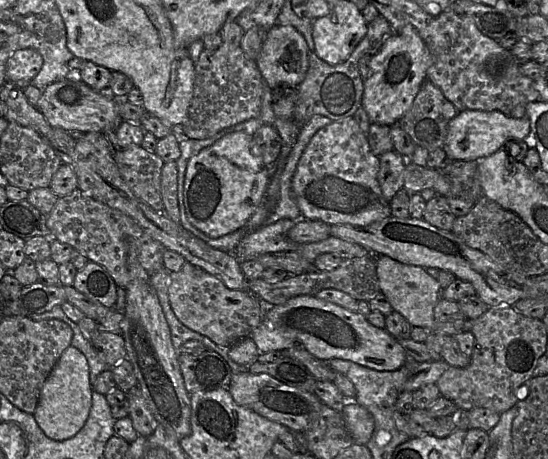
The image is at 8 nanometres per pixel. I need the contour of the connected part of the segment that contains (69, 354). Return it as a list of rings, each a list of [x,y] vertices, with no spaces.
[[[75,347],[64,350],[47,377],[33,413],[34,419],[44,434],[56,441],[75,436],[88,419],[92,406],[93,388],[89,380],[89,365],[86,357]]]

